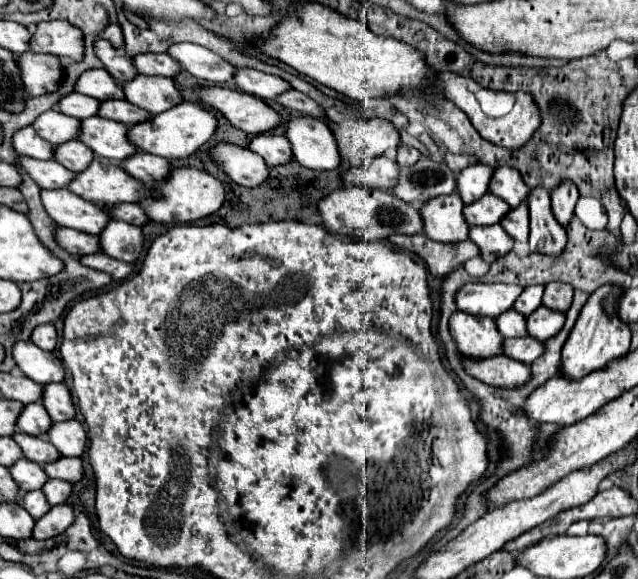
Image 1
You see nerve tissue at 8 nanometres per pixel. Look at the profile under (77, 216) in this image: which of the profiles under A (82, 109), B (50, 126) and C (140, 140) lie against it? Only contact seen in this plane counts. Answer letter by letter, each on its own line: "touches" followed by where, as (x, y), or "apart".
A: apart
B: apart
C: apart

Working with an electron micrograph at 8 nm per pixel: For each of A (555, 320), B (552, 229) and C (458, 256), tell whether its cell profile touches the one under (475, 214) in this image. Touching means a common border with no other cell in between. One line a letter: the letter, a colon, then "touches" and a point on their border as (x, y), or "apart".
A: apart
B: apart
C: apart

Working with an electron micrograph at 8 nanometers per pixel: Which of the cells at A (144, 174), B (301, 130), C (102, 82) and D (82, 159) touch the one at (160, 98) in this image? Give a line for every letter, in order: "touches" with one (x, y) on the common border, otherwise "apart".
A: apart
B: apart
C: touches (123, 91)
D: apart

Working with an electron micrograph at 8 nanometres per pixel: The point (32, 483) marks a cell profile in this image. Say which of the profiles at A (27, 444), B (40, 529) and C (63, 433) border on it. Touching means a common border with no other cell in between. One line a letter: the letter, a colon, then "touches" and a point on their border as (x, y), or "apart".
A: touches (33, 461)
B: apart
C: apart

